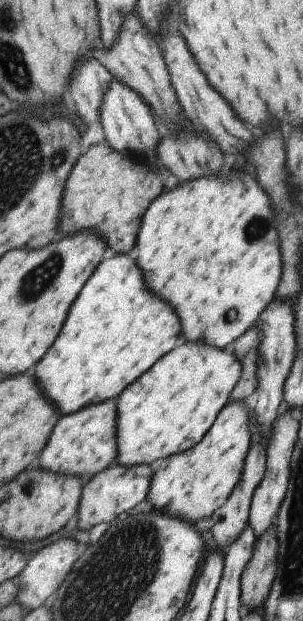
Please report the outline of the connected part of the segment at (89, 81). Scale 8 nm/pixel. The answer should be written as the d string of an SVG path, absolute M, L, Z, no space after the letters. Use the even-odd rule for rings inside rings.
M87 60L79 66L79 78L75 78L75 86L71 86L71 104L75 104L75 112L83 118L84 124L92 128L102 123L105 96L111 88L115 76L97 60Z

